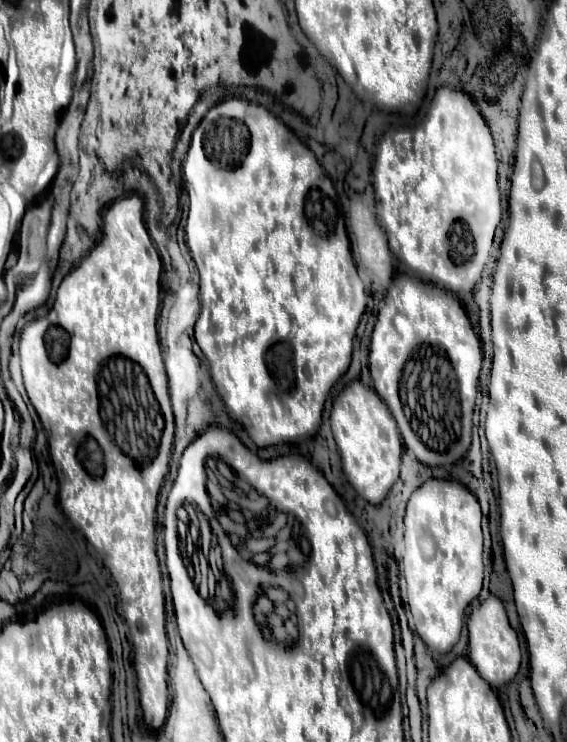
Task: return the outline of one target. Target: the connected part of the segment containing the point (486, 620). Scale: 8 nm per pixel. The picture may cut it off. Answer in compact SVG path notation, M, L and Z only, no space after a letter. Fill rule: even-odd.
M489 595L477 609L471 611L467 619L467 627L469 627L469 659L477 667L481 677L493 689L509 683L519 671L521 649L519 649L517 633L509 625L501 599L497 599L495 595Z

